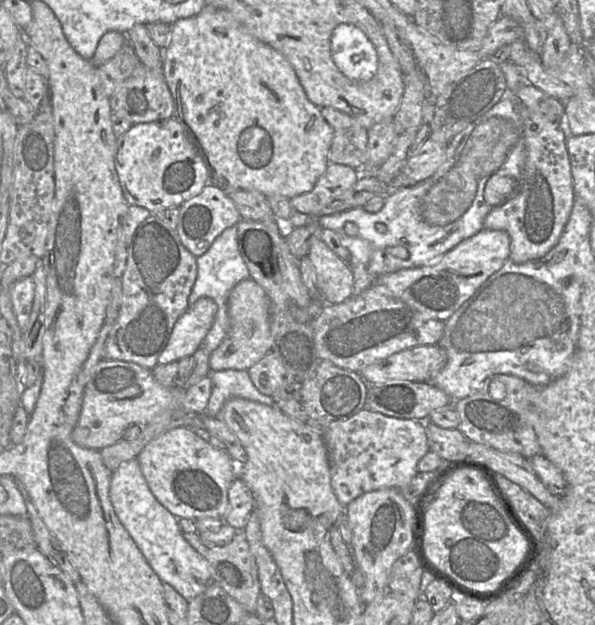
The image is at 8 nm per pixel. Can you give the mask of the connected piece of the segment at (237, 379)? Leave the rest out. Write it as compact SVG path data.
M247 370L211 371L212 392L206 414L220 416L224 404L231 398L243 398L269 406L275 406L271 396L260 393L252 383Z

